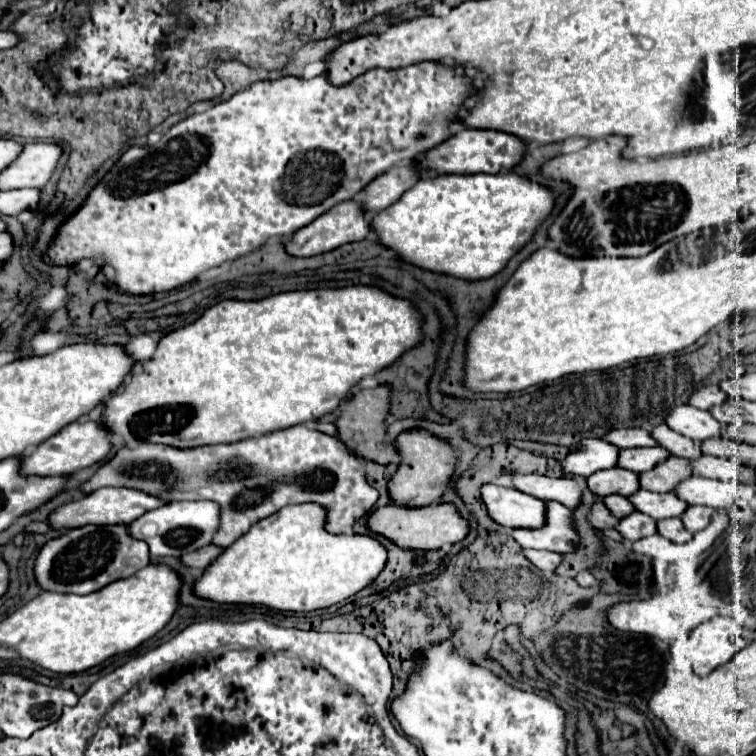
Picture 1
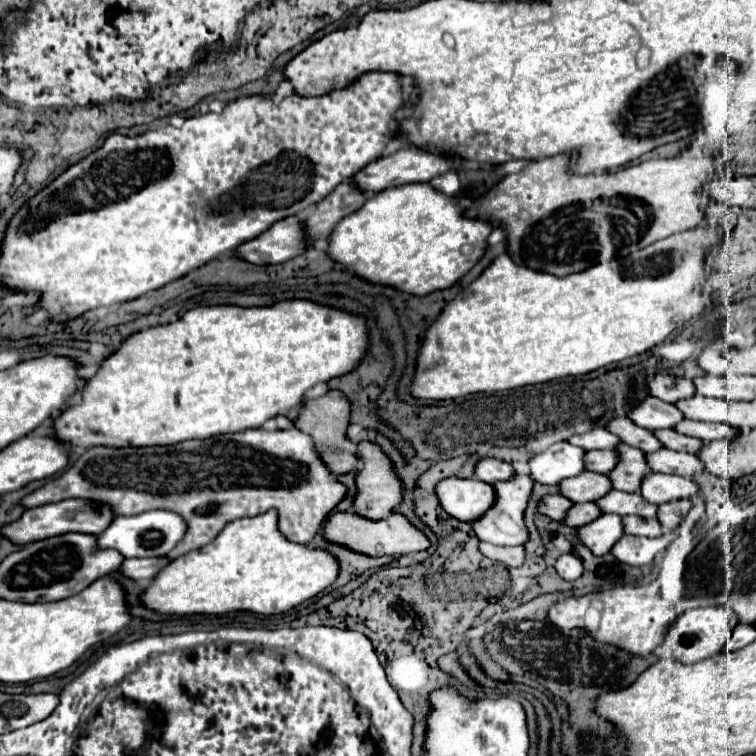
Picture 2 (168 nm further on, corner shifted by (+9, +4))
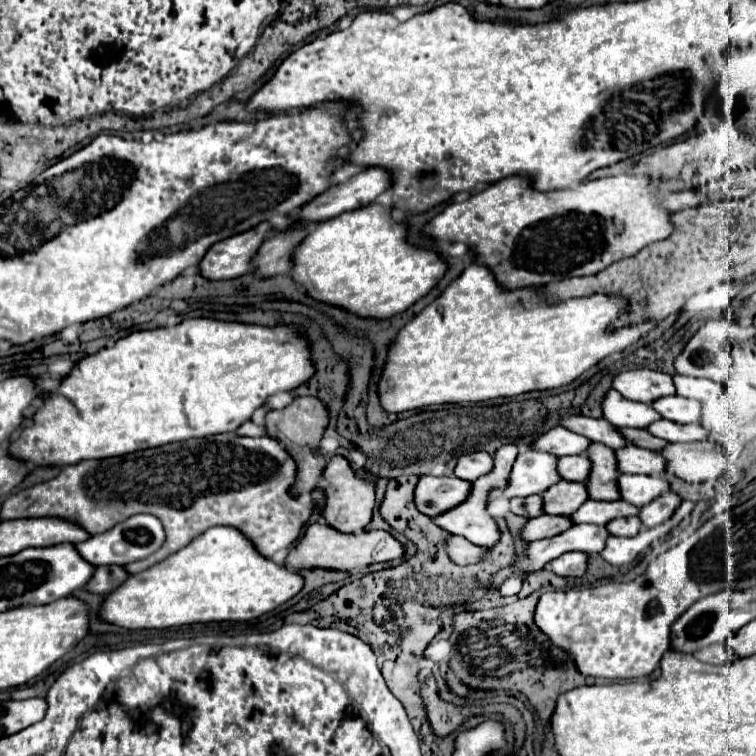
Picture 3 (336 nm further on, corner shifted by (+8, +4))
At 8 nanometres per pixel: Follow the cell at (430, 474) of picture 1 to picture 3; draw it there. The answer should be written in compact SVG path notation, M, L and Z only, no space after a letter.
M334 456L326 464L326 470L322 476L322 486L328 496L326 508L322 512L326 524L330 524L332 528L342 530L342 532L360 532L370 524L374 508L376 508L376 484L372 484L370 480L358 478L358 474L352 470L350 462L344 456Z

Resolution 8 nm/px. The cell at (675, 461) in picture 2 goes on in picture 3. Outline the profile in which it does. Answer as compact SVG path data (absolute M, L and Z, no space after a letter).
M626 446L616 450L618 468L626 474L666 474L666 458L654 450Z

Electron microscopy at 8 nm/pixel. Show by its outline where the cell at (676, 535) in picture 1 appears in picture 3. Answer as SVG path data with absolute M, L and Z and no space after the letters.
M630 516L630 518L614 518L612 522L606 524L606 528L614 536L634 536L644 526L642 526L642 520L638 516Z

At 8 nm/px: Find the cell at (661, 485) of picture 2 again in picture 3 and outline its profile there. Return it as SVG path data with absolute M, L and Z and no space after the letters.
M620 474L618 486L620 486L622 500L634 506L644 506L646 502L658 498L658 494L670 490L668 480L660 476L638 476L638 474Z

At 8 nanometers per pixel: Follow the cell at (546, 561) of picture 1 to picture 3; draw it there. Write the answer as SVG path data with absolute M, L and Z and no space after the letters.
M450 536L448 540L448 554L456 564L476 564L482 558L490 556L490 548L486 546L474 546L472 542L466 542L466 538Z

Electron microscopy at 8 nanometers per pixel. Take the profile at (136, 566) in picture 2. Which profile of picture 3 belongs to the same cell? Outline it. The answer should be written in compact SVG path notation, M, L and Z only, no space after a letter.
M100 566L96 568L92 580L86 584L86 588L90 592L96 594L110 594L112 590L116 590L120 586L120 582L126 582L128 570L124 570L124 566Z

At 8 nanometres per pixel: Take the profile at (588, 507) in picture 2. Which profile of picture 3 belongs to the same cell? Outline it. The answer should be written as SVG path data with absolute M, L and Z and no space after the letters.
M542 514L538 518L528 520L528 524L522 528L522 536L524 536L524 540L534 542L534 540L540 540L540 538L556 536L556 534L564 532L570 526L574 526L574 522L570 522L570 516Z

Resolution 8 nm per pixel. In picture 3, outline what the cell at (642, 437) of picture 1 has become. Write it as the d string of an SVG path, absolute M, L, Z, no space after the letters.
M558 426L558 428L552 428L550 432L538 436L538 440L532 444L532 448L552 452L558 458L562 458L568 454L586 454L590 444L592 444L590 438L582 438L580 434L574 434L574 432Z

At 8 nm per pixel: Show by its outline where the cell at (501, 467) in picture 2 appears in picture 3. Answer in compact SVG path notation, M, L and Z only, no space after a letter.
M472 452L472 454L460 456L460 460L454 468L454 474L462 480L474 482L482 474L488 474L492 468L494 468L494 458L488 452Z

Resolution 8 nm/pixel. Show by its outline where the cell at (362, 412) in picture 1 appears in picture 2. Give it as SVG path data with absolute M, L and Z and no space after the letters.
M329 390L325 396L315 398L315 400L305 400L303 410L299 412L295 420L295 428L309 434L315 444L317 456L323 460L323 464L333 472L333 474L347 474L351 472L359 462L353 454L355 444L351 444L345 438L345 430L349 426L349 402L339 390Z

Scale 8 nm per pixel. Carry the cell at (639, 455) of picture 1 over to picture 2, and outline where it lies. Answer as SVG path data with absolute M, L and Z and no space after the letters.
M593 450L593 452L585 452L583 456L585 470L599 472L599 474L607 474L609 470L613 470L615 462L617 462L615 450Z

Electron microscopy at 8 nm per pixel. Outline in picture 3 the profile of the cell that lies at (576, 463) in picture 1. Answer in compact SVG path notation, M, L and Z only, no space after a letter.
M528 448L518 454L510 474L508 488L492 490L490 500L542 494L550 486L554 486L554 482L560 482L560 480L562 478L558 474L558 458L554 458L554 454Z

